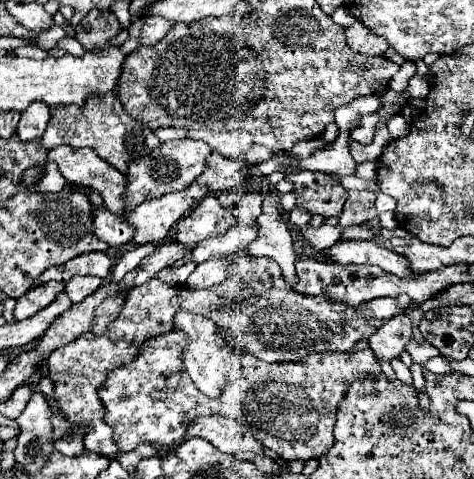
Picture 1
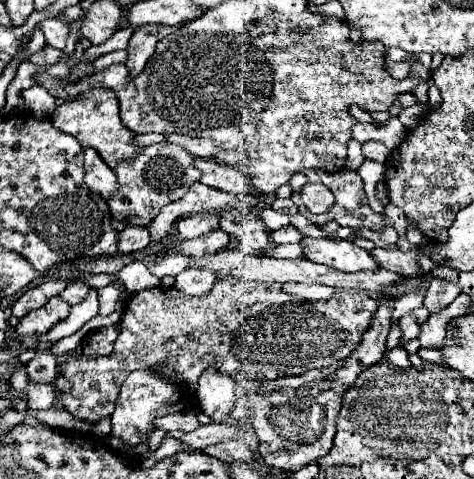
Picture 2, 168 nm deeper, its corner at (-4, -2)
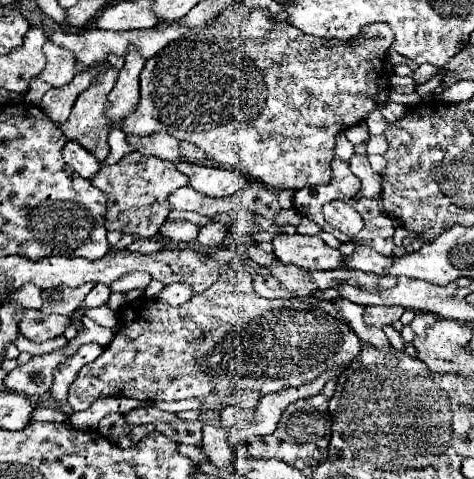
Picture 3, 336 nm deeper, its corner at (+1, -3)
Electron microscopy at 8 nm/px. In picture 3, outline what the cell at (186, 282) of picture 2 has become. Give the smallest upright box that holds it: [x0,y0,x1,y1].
[158,282,194,306]

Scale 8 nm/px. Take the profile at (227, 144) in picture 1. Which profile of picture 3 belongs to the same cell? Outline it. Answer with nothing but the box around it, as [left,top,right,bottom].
[126,134,180,162]

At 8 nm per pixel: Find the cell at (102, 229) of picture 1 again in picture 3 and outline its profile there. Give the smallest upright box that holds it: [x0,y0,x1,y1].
[126,240,166,254]

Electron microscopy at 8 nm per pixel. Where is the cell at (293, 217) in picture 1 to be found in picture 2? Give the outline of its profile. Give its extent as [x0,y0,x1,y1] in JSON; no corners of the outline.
[271,225,301,245]

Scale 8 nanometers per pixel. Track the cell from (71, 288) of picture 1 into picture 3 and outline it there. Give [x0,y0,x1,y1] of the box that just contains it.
[40,282,94,316]

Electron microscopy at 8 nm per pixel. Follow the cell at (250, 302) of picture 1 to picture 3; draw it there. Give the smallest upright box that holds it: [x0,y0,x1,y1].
[68,278,362,420]

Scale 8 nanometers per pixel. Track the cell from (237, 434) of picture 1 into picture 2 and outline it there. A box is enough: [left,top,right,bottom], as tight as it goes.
[155,413,201,433]

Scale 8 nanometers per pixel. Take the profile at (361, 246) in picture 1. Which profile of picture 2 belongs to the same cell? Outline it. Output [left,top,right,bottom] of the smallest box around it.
[303,237,379,273]

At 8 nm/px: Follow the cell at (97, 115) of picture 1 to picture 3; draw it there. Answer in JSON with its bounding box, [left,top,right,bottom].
[60,66,119,162]

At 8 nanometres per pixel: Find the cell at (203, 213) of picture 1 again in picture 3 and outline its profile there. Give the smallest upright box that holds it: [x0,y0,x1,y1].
[160,220,198,242]

